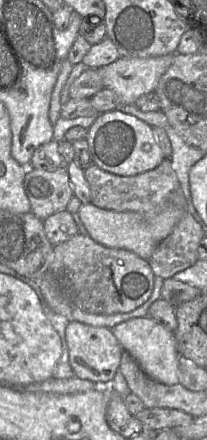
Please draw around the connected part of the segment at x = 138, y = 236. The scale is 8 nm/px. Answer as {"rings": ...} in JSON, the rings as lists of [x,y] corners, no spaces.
{"rings":[[[181,188],[171,195],[171,203],[174,207],[169,207],[152,218],[145,218],[138,212],[117,212],[99,208],[91,202],[82,204],[78,213],[94,241],[109,248],[133,251],[148,261],[157,245],[171,233],[184,211],[187,210],[187,201]]]}

